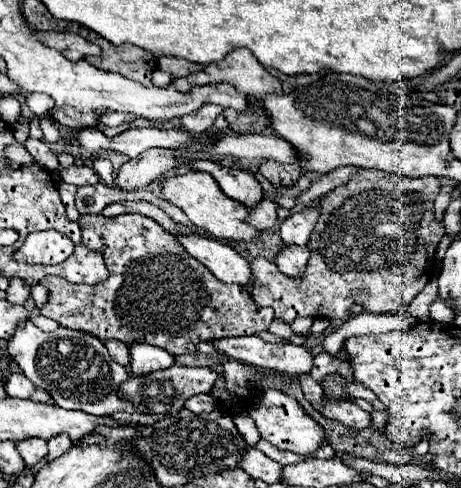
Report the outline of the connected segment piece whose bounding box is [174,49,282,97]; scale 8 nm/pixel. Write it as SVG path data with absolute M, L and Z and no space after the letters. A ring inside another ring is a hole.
M236 49L228 55L228 59L222 59L220 63L212 63L204 67L198 73L192 73L190 77L176 79L174 85L178 91L190 91L192 85L204 85L204 83L232 83L240 93L262 97L268 93L282 93L280 81L272 77L264 67L260 67L258 59L248 49Z

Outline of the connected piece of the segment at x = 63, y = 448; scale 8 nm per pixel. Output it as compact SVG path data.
M60 435L60 437L56 437L56 439L50 439L50 441L48 441L48 455L46 455L46 459L48 459L48 461L54 461L54 459L58 459L60 455L64 455L70 447L72 447L72 441L70 441L66 435Z

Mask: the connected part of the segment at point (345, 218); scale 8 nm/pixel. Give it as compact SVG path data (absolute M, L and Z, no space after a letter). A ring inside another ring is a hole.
M364 169L354 175L346 185L336 187L320 199L320 219L310 235L308 269L300 279L288 279L278 267L258 257L252 261L256 275L256 287L252 287L252 299L260 307L272 307L278 321L292 323L296 317L324 317L324 319L348 319L354 305L352 291L368 289L370 297L358 299L368 313L406 313L410 301L428 283L426 269L430 269L436 247L444 237L444 227L434 219L434 199L440 193L436 177L396 177L378 169Z

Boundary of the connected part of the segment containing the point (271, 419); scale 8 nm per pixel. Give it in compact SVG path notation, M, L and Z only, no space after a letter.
M266 389L262 391L262 395L256 397L255 404L250 405L248 414L254 420L262 439L270 441L274 447L310 457L326 441L324 429L310 415L306 415L306 411L298 405L296 399L284 395L282 391Z

